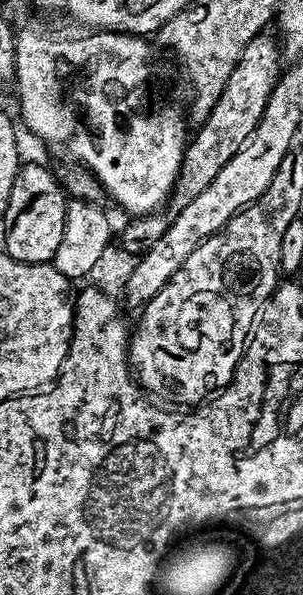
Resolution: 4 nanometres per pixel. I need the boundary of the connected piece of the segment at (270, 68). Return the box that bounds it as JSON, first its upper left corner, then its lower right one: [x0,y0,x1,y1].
[121,33,283,257]

